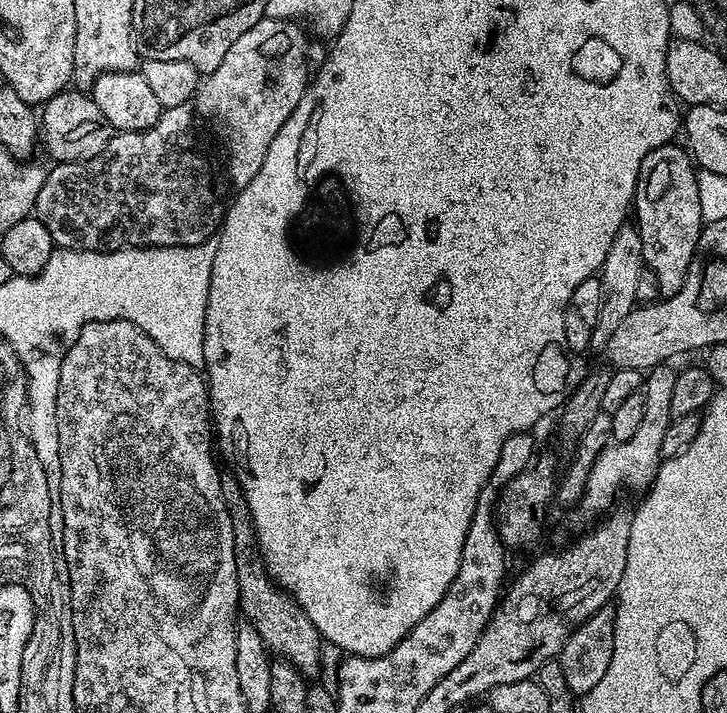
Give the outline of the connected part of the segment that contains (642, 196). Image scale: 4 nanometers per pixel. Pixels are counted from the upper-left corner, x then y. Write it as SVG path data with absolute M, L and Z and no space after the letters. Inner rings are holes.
M676 142L663 144L646 154L634 197L634 227L642 238L644 263L654 278L658 278L660 294L664 298L682 290L682 282L686 282L686 274L696 257L696 247L705 227L702 202L698 202L697 169L692 156L678 145Z

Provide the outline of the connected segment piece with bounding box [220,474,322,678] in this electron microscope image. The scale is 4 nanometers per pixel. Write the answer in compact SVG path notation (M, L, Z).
M231 474L221 475L220 485L222 486L222 498L226 502L226 510L230 514L230 522L234 530L234 570L236 571L238 594L240 595L239 611L242 613L243 619L252 623L255 630L258 630L258 634L262 636L262 642L265 643L273 657L283 657L294 665L301 675L305 678L311 678L320 668L320 644L322 645L320 632L314 626L314 622L310 622L310 618L306 618L306 614L298 606L295 598L289 596L268 572L268 568L264 564L264 555L260 553L260 543L256 537L248 503L235 476Z

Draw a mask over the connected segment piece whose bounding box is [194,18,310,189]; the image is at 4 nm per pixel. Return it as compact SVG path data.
M259 20L230 46L218 70L207 73L196 89L195 111L221 124L225 134L232 136L228 140L228 176L237 189L248 185L262 170L262 158L266 158L274 134L294 114L294 106L310 83L310 69L304 63L309 37L300 27L295 20Z

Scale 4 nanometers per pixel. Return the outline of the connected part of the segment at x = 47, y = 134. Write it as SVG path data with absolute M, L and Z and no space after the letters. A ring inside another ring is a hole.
M65 90L54 94L42 105L39 113L42 144L48 147L48 152L56 162L71 162L73 160L89 160L98 154L110 142L114 129L106 122L106 114L98 110L91 95L80 90Z

